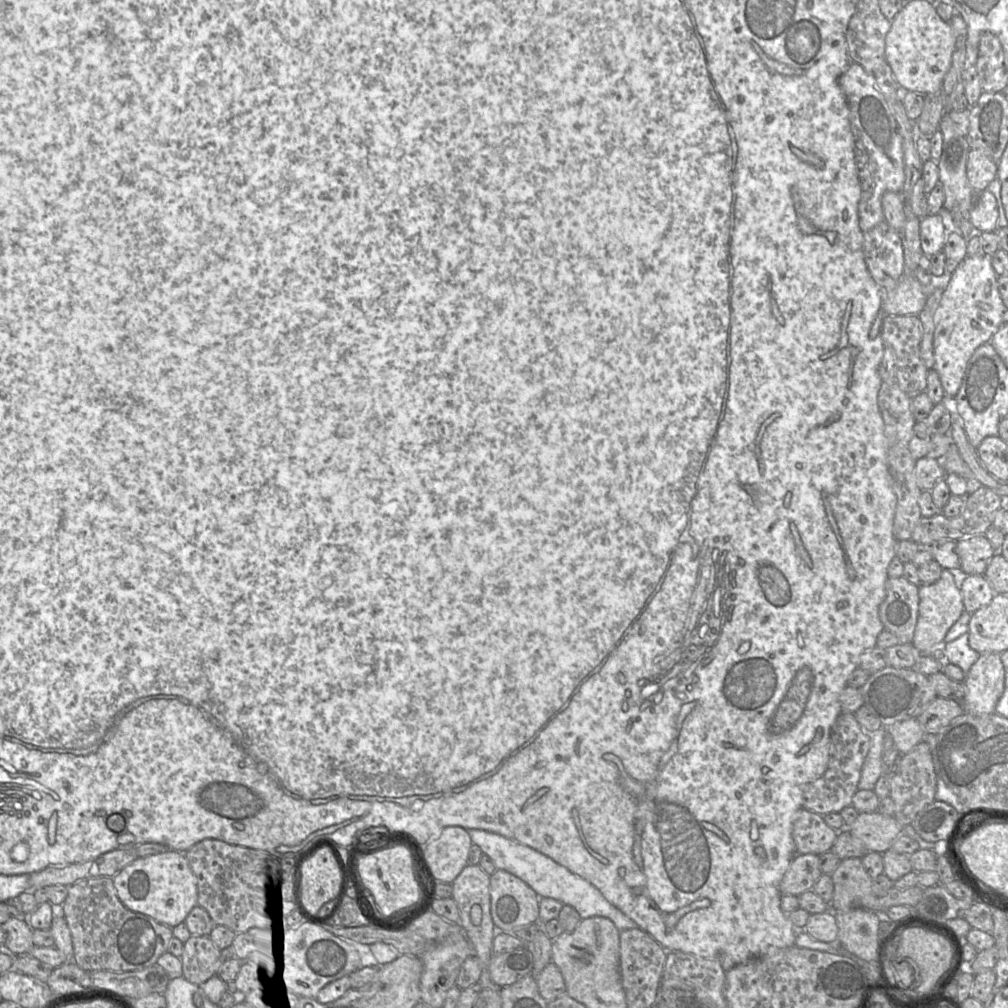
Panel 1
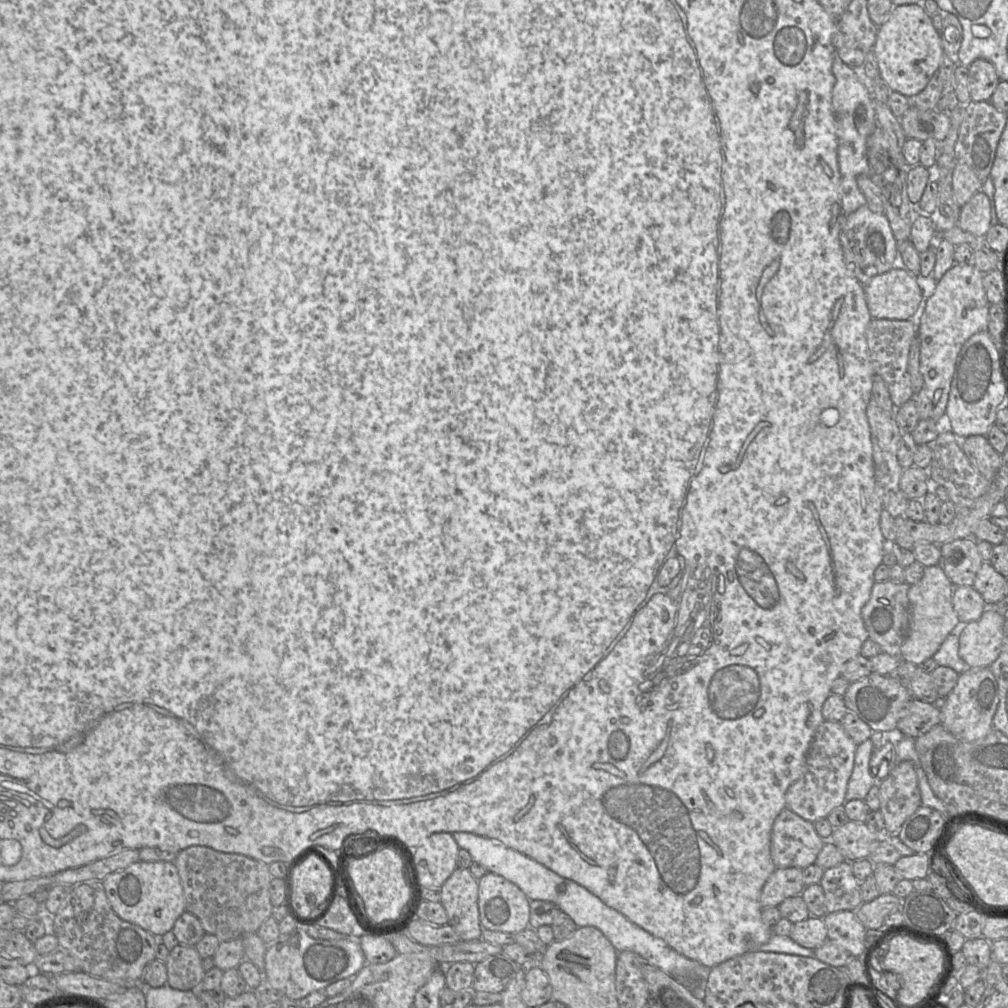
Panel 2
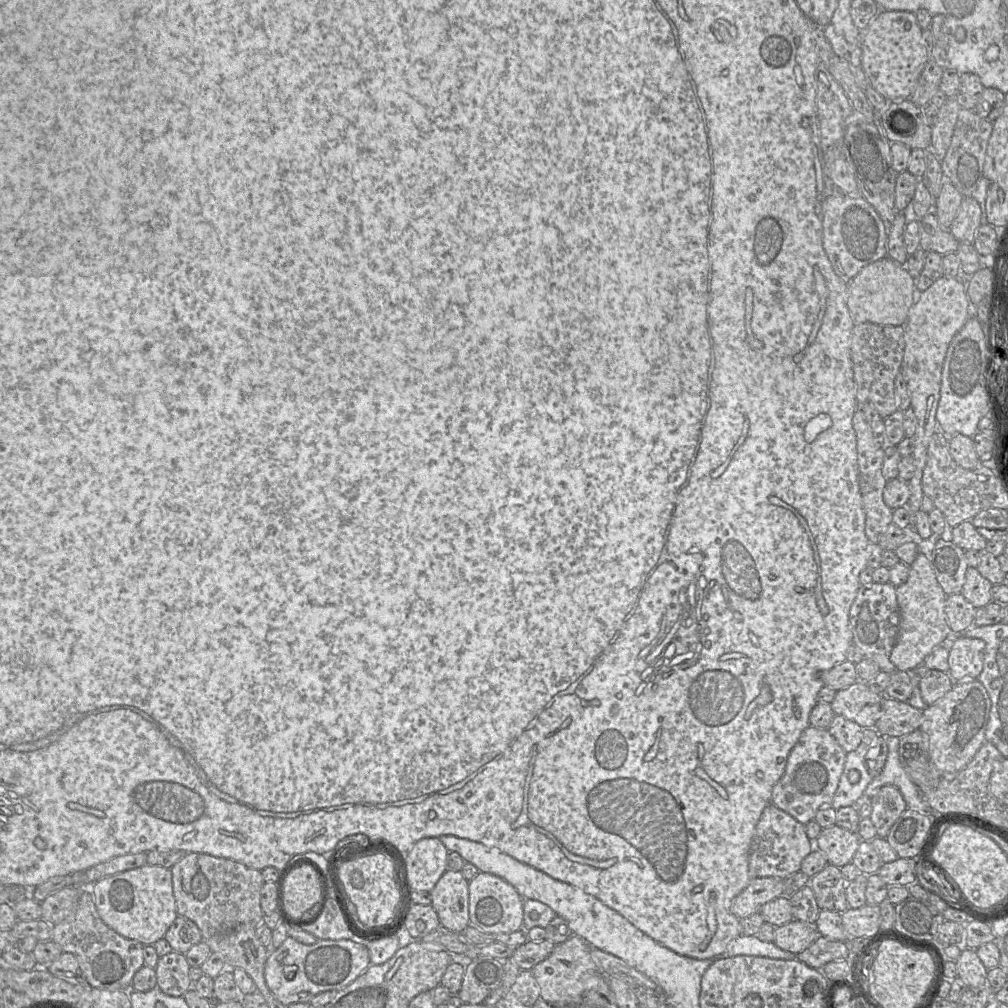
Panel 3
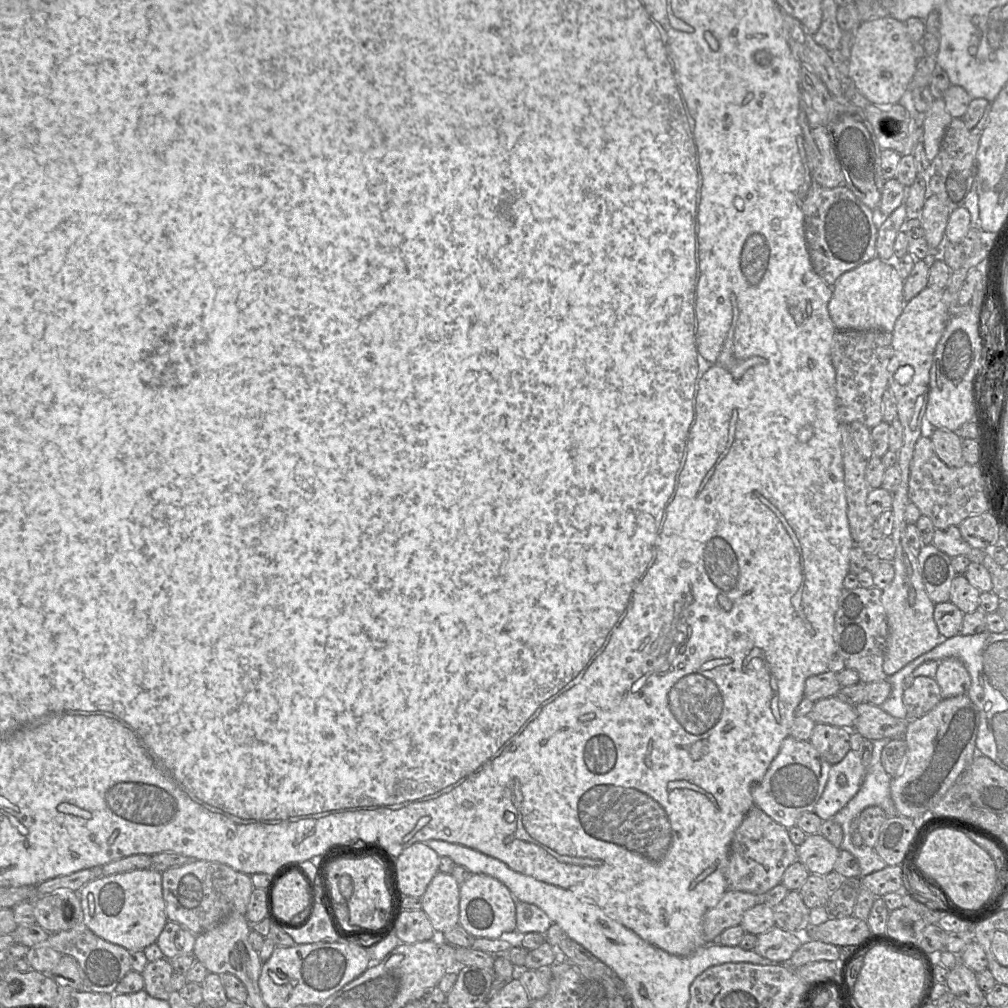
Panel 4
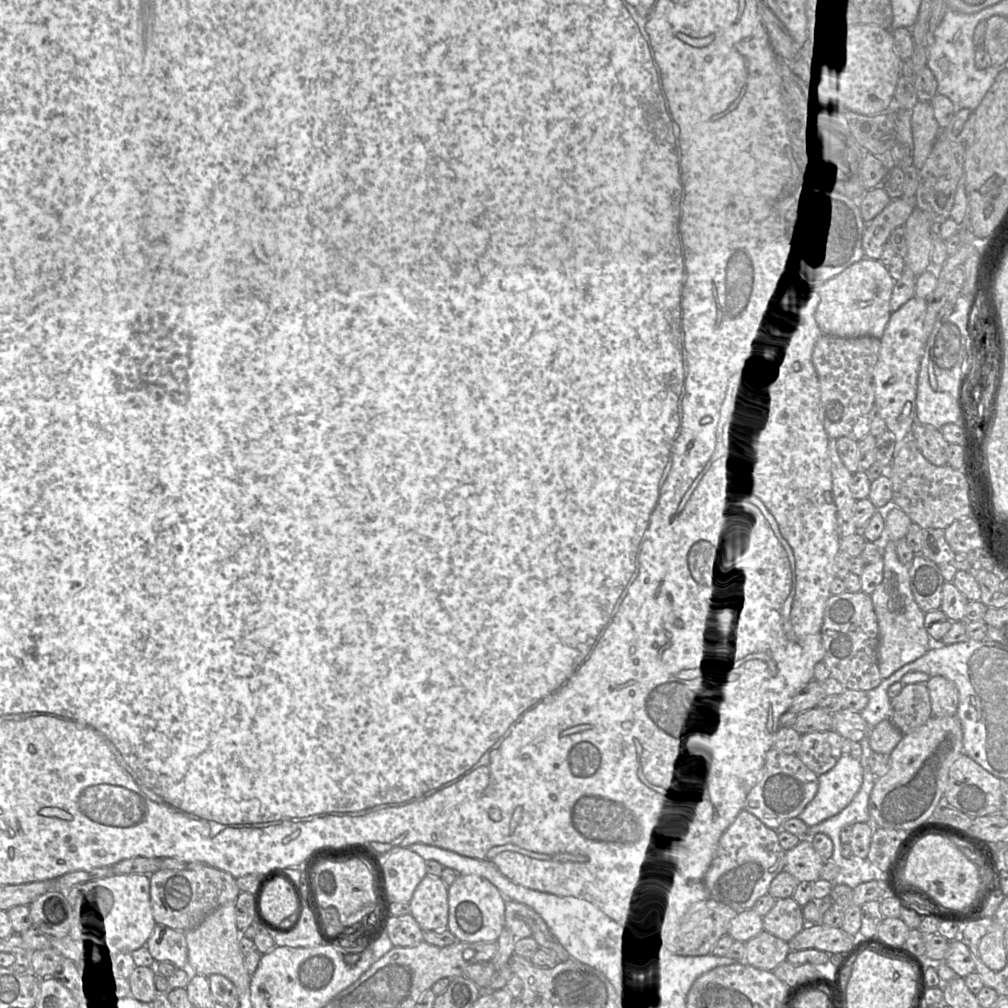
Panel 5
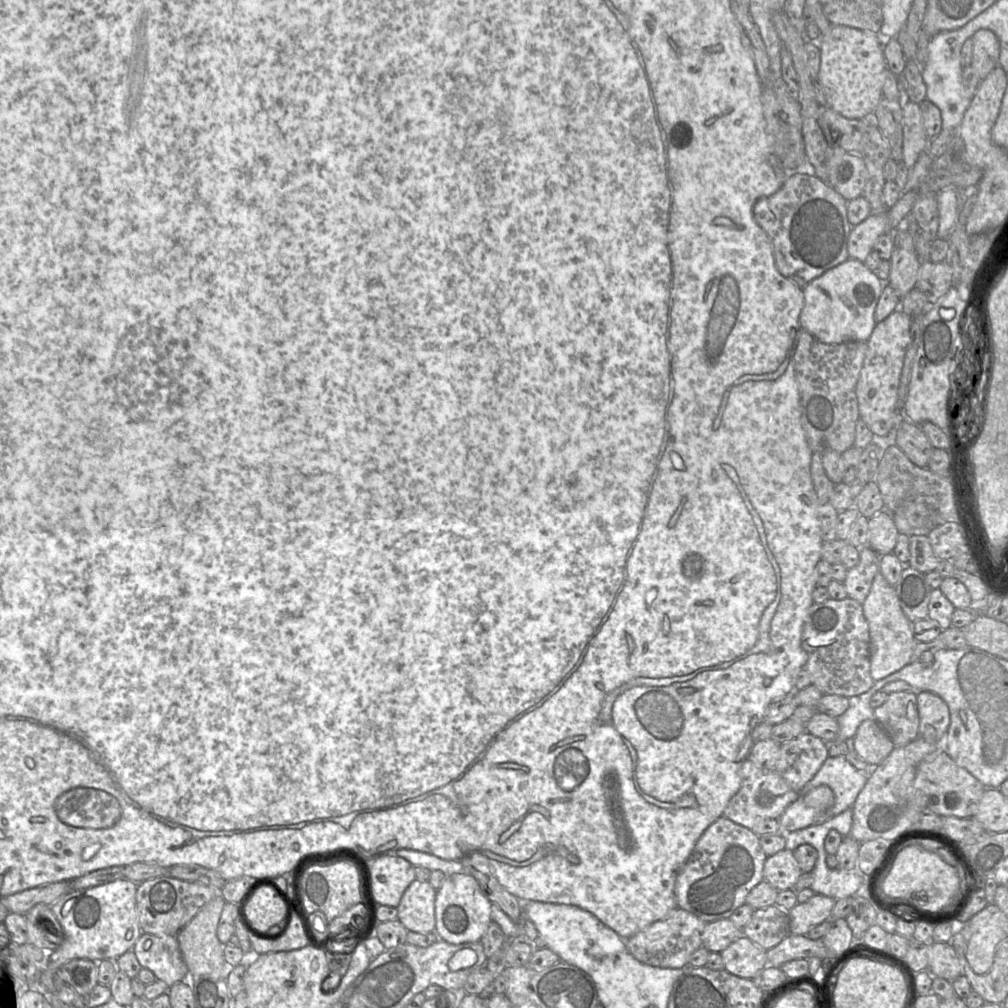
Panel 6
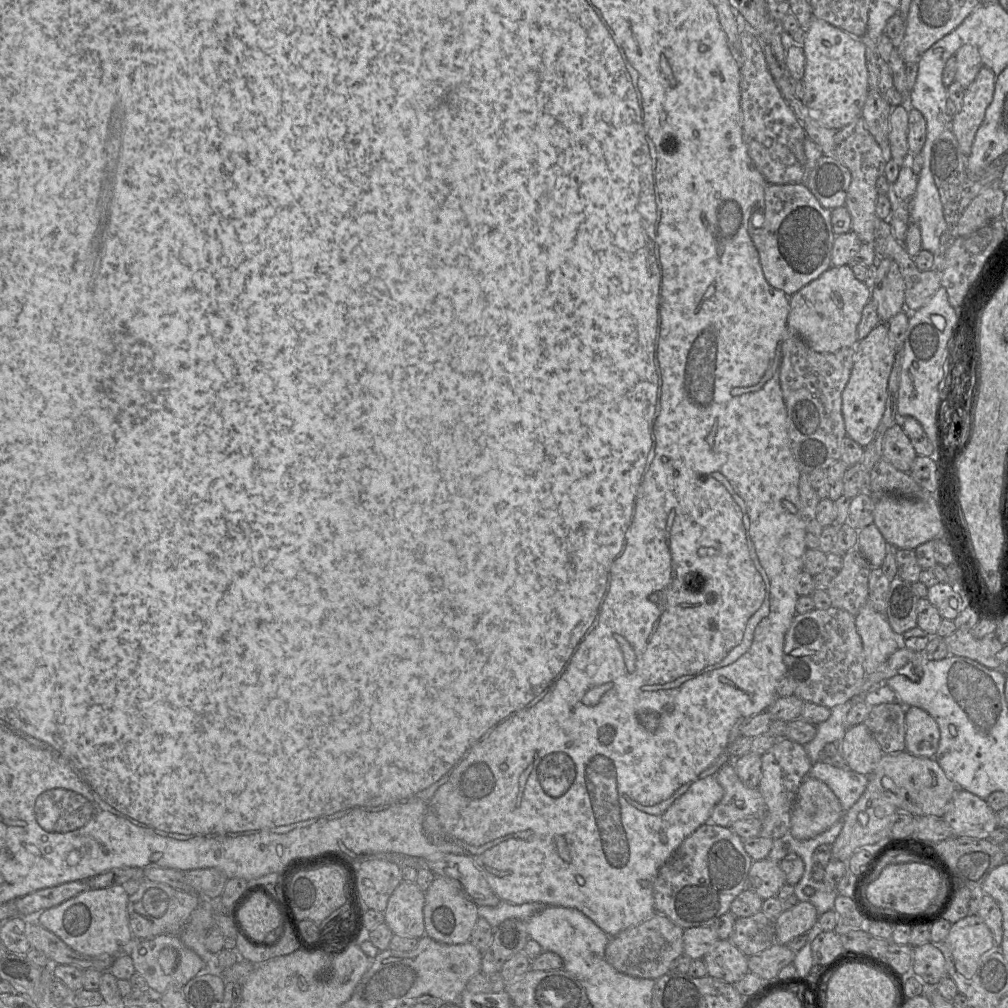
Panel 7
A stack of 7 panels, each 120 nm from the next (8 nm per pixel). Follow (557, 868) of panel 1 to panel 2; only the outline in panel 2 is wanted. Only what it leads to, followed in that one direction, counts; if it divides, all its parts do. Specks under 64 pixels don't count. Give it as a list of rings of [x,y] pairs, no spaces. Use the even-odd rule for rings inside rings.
[[[458,831],[451,834],[459,847],[470,853],[474,862],[484,866],[488,872],[500,875],[518,886],[530,901],[543,900],[554,903],[561,911],[572,918],[577,927],[593,926],[599,929],[617,952],[632,951],[639,954],[647,964],[659,968],[670,977],[688,986],[696,997],[704,1000],[707,978],[711,968],[679,954],[663,940],[653,936],[620,912],[607,906],[585,887],[558,875],[503,842],[473,832]]]

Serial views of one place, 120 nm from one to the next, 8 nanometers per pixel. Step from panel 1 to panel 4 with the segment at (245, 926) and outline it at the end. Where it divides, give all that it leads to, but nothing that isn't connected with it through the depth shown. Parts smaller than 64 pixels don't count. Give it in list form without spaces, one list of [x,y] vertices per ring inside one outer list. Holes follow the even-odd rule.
[[[192,860],[162,872],[162,893],[168,921],[184,926],[195,935],[211,929],[233,913],[245,915],[253,890],[250,875],[218,862]]]

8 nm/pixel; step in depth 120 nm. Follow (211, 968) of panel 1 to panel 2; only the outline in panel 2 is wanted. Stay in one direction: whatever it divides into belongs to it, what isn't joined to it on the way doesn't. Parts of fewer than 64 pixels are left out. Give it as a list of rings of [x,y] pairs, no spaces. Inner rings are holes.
[[[178,944],[165,961],[167,985],[177,990],[197,990],[206,973],[202,960],[194,946]]]

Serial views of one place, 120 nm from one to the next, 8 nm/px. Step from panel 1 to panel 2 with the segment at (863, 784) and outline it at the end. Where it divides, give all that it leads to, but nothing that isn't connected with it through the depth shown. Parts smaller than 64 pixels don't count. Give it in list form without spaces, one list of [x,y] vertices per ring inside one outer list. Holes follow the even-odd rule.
[[[870,738],[857,745],[845,802],[853,799],[864,800],[870,788],[877,782],[870,771],[870,758],[873,751],[874,746]]]

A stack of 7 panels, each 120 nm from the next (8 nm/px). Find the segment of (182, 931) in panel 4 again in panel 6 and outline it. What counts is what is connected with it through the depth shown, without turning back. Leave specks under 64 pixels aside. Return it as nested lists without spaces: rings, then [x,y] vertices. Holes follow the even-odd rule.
[[[142,933],[132,951],[142,968],[152,971],[169,988],[189,978],[176,935]]]

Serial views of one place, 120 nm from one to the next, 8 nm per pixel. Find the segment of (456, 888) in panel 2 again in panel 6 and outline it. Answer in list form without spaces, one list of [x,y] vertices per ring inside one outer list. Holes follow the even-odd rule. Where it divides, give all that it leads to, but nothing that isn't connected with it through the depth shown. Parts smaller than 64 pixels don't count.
[[[414,880],[397,906],[398,920],[412,932],[435,932],[436,893],[429,881]]]

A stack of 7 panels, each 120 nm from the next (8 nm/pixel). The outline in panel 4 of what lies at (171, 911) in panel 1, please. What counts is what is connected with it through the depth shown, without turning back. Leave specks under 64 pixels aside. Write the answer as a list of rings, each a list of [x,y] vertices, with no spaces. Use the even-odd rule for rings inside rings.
[[[151,868],[98,877],[88,882],[78,895],[84,924],[97,936],[129,951],[141,951],[156,943],[168,922],[162,872]]]

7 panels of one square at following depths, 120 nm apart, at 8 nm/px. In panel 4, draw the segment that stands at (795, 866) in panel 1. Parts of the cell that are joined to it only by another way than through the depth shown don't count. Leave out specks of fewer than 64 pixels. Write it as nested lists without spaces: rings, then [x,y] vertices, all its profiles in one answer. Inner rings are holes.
[[[727,891],[717,905],[703,916],[702,927],[706,944],[717,943],[723,931],[739,925],[744,913],[759,904],[761,897],[749,892]]]

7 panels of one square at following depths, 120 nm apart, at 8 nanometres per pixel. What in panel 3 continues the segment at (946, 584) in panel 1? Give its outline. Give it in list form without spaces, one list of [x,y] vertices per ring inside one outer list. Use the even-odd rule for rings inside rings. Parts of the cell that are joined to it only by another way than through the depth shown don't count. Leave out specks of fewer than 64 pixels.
[[[919,550],[912,564],[908,579],[896,587],[899,607],[899,631],[890,654],[890,661],[898,671],[910,671],[924,663],[930,653],[950,641],[952,634],[945,615],[947,595],[940,586],[929,558]]]

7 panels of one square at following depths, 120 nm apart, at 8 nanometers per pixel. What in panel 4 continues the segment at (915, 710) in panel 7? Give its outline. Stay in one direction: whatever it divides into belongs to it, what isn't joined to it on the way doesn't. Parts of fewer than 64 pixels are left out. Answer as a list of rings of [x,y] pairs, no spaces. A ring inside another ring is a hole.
[[[955,657],[940,661],[934,679],[940,687],[942,699],[967,694],[971,686],[966,667]]]

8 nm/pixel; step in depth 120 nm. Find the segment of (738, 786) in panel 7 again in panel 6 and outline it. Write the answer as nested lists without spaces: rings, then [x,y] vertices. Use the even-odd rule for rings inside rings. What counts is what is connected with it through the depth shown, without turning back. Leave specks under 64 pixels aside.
[[[748,759],[742,763],[739,775],[741,787],[728,802],[722,816],[743,827],[751,829],[762,820],[778,819],[801,796],[776,771],[762,770]]]

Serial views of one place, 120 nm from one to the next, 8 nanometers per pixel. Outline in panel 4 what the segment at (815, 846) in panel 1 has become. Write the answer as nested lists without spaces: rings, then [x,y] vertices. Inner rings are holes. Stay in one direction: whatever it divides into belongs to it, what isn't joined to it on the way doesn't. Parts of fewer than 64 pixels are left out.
[[[753,804],[736,829],[730,845],[725,871],[728,891],[762,896],[781,883],[785,870],[796,861],[797,846],[791,841],[788,830]]]

